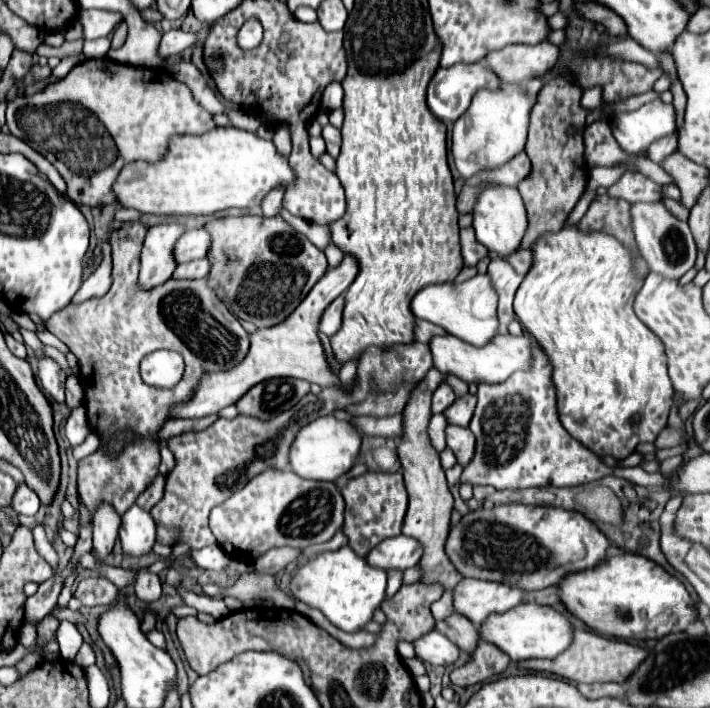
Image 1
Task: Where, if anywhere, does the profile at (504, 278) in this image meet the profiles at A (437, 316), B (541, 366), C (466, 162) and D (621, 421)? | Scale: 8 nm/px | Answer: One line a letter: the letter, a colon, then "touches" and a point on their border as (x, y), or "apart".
A: touches (497, 302)
B: apart
C: apart
D: touches (515, 296)

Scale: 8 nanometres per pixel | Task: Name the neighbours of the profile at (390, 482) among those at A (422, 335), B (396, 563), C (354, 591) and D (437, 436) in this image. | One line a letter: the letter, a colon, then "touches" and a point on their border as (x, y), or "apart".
A: apart
B: touches (381, 541)
C: touches (354, 551)
D: apart

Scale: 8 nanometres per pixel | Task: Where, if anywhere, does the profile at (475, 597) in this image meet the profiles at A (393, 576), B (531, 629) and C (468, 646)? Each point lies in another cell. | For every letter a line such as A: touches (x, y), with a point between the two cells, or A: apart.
A: apart
B: touches (499, 612)
C: touches (466, 617)

